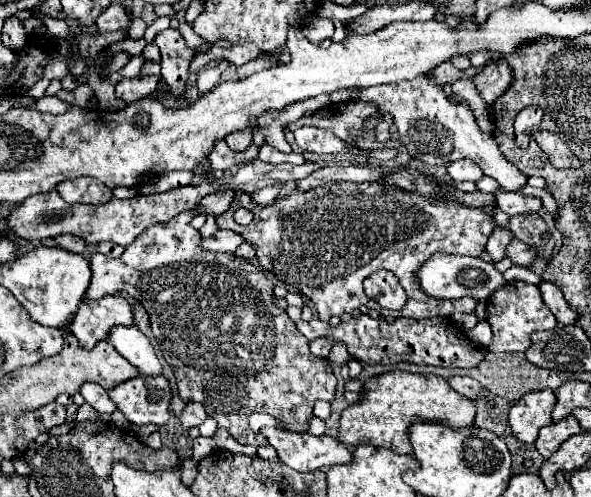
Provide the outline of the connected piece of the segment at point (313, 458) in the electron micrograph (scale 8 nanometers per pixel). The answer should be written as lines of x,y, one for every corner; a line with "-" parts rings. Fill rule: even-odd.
262,427
260,433
278,451
278,459
298,473
312,473
352,461
352,453
348,451
348,447
328,435
316,437
274,427

